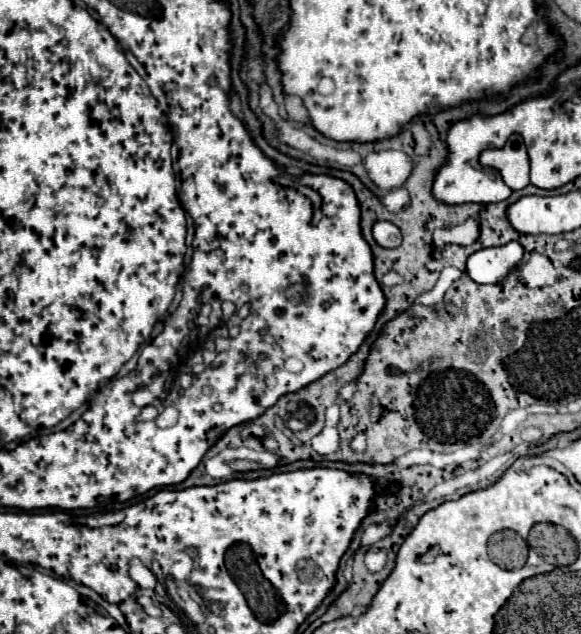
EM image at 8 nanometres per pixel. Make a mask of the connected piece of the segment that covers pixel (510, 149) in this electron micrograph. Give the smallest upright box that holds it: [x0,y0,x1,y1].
[481,136,529,190]

